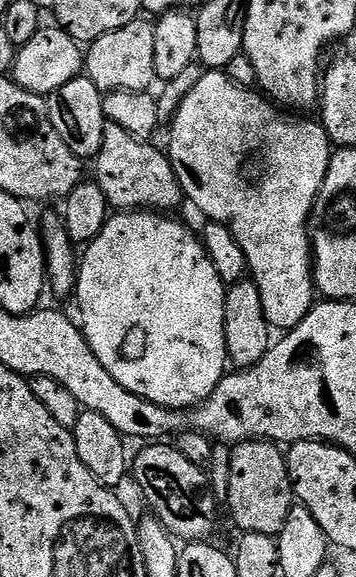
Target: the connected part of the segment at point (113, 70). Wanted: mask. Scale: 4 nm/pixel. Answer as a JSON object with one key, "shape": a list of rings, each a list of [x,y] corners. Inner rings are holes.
{"shape":[[[150,19],[129,22],[129,26],[121,26],[121,30],[113,30],[113,34],[105,34],[89,45],[85,52],[85,75],[104,94],[117,90],[146,92],[157,80],[153,66],[154,41],[155,26]]]}

